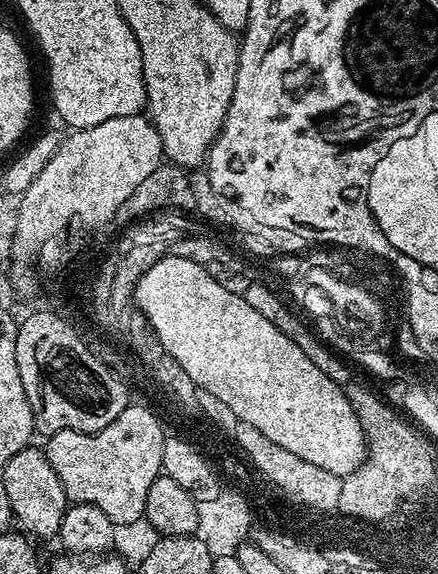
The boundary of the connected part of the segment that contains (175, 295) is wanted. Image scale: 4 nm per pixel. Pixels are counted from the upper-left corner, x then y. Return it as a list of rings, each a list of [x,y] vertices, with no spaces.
[[[166,254],[139,278],[138,285],[135,287],[134,300],[136,301],[138,311],[149,320],[152,330],[160,338],[163,350],[184,368],[185,373],[192,378],[192,382],[198,388],[208,390],[208,394],[216,394],[216,398],[220,398],[220,402],[224,402],[224,406],[228,406],[228,410],[232,410],[232,414],[236,414],[236,418],[247,429],[270,438],[272,442],[279,444],[284,450],[288,450],[289,453],[296,454],[297,457],[302,458],[305,462],[310,462],[313,466],[320,466],[321,470],[331,472],[331,474],[338,477],[349,476],[364,462],[366,458],[366,438],[364,430],[361,428],[360,418],[357,417],[356,410],[350,405],[347,389],[343,385],[334,382],[332,378],[328,378],[316,366],[316,363],[312,362],[307,354],[300,350],[300,346],[292,338],[288,338],[288,335],[281,333],[272,322],[268,322],[268,318],[264,318],[263,314],[260,314],[260,310],[254,310],[248,306],[248,302],[245,301],[243,295],[224,290],[224,287],[220,286],[212,278],[211,274],[208,274],[206,265],[197,264],[188,258]]]

